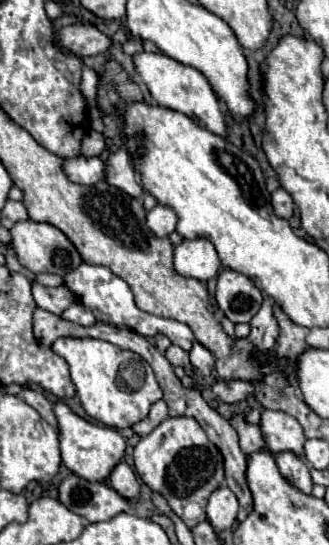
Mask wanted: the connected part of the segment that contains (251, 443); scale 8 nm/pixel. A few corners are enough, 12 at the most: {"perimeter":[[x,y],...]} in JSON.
{"perimeter":[[244,413],[230,423],[244,453],[266,449],[260,427],[248,423]]}

